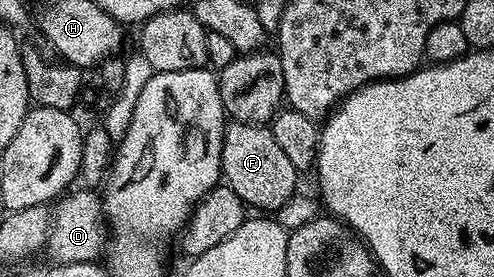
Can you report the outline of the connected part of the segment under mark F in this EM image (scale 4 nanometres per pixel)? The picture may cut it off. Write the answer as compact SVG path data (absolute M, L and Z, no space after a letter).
M229 120L224 126L220 172L234 195L241 197L245 206L252 208L253 205L256 211L278 211L298 193L298 171L282 152L282 147L278 147L268 125Z

